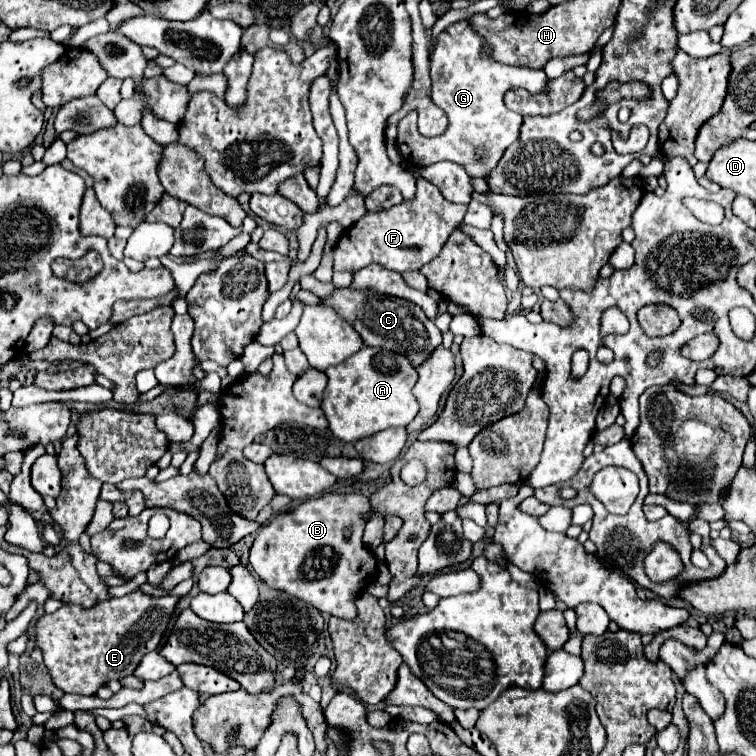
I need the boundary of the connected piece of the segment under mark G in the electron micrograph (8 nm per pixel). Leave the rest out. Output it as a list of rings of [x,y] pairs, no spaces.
[[[470,20],[454,22],[440,32],[436,50],[430,56],[430,76],[432,100],[446,112],[448,128],[440,136],[426,138],[420,136],[416,116],[412,116],[412,112],[400,120],[396,140],[398,152],[410,168],[424,168],[442,160],[452,160],[462,164],[468,170],[468,176],[486,178],[486,174],[498,164],[502,152],[518,138],[522,118],[506,108],[504,96],[512,88],[542,92],[548,78],[544,70],[500,64],[490,54],[488,44],[472,28]]]

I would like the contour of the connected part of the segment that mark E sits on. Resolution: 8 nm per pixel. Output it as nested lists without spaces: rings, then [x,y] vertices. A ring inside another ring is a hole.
[[[130,592],[122,598],[110,598],[98,602],[90,610],[84,610],[74,604],[64,604],[56,612],[44,614],[42,618],[36,620],[34,646],[42,652],[44,664],[50,670],[52,680],[60,690],[64,690],[66,694],[96,694],[98,688],[104,686],[108,680],[122,680],[130,676],[138,666],[140,658],[158,648],[176,602],[178,602],[176,596],[152,598],[142,592]]]

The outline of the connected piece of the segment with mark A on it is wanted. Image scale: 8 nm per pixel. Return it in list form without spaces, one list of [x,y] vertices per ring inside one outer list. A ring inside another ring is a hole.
[[[364,346],[344,360],[344,364],[328,368],[326,376],[328,386],[320,408],[328,420],[330,432],[344,442],[356,442],[386,428],[408,426],[418,414],[418,402],[412,394],[418,372],[408,358],[394,354],[392,350]]]

